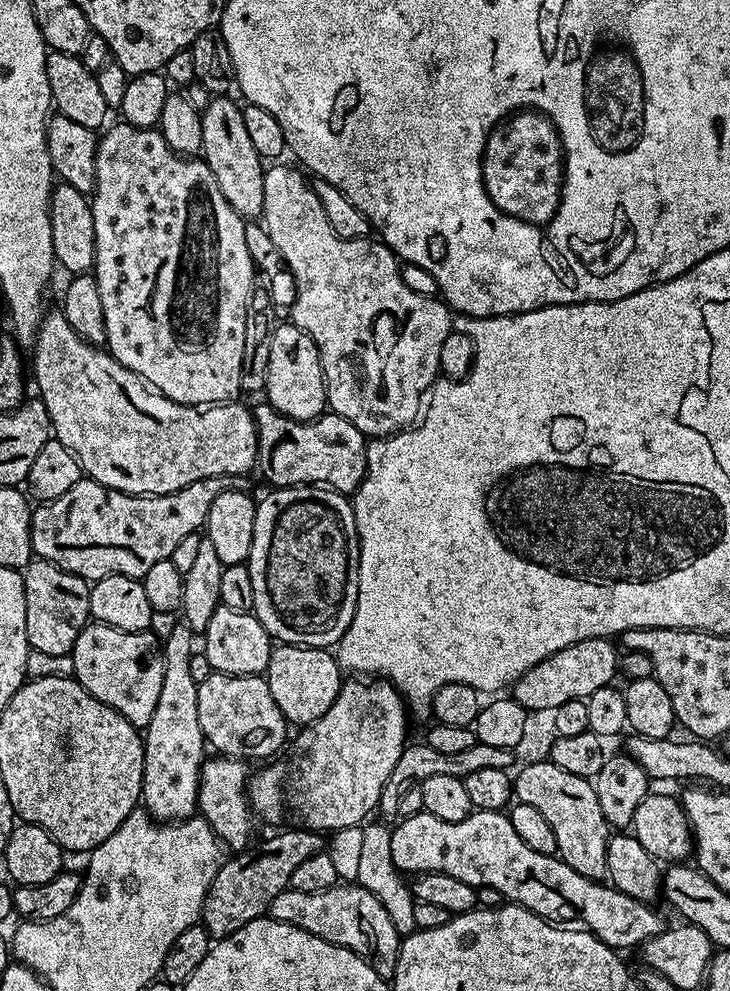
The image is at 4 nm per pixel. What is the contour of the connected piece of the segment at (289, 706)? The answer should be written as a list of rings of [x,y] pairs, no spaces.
[[[280,644],[273,647],[266,679],[270,694],[274,694],[274,702],[278,702],[278,710],[282,710],[289,725],[313,724],[322,718],[322,714],[326,714],[326,710],[330,710],[340,693],[340,668],[341,661],[326,648],[306,648],[302,644]]]

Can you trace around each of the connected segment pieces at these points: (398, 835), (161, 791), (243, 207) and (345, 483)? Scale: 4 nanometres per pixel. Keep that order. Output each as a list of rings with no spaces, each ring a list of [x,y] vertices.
[[[423,810],[405,815],[403,818],[405,820],[397,828],[391,829],[390,838],[390,854],[394,858],[394,866],[399,868],[401,873],[445,872],[454,878],[462,878],[462,882],[472,885],[477,890],[483,889],[482,887],[497,888],[504,898],[530,909],[549,922],[575,922],[583,926],[599,938],[607,948],[639,949],[651,936],[665,931],[666,923],[664,924],[663,918],[648,905],[651,903],[636,900],[607,883],[597,882],[578,874],[578,870],[571,868],[565,860],[560,859],[559,855],[547,856],[538,854],[538,850],[530,850],[530,846],[526,846],[526,842],[518,838],[511,819],[503,811],[476,810],[462,822],[446,822]]]
[[[177,622],[170,638],[162,641],[164,669],[162,670],[162,694],[158,694],[158,706],[154,706],[154,718],[143,729],[144,741],[144,790],[142,808],[157,822],[184,822],[191,812],[197,811],[196,798],[200,785],[200,766],[206,759],[206,741],[202,726],[198,726],[198,684],[190,675],[190,658],[194,651],[194,633],[187,624]]]
[[[220,94],[212,98],[202,113],[202,159],[210,166],[222,190],[222,198],[241,218],[256,218],[264,211],[264,173],[265,161],[254,150],[250,134],[246,134],[246,122],[241,105],[228,100],[227,95]]]
[[[267,402],[254,408],[254,419],[258,472],[260,468],[269,485],[278,488],[320,485],[352,494],[364,481],[368,469],[368,444],[354,422],[333,411],[314,420],[292,420]]]

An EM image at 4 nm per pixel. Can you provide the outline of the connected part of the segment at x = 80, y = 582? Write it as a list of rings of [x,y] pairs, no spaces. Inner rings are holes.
[[[33,558],[22,569],[26,590],[26,638],[31,651],[69,654],[82,629],[90,623],[89,581],[62,570],[49,560]]]

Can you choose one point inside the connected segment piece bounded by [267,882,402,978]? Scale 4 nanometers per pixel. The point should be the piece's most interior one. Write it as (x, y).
(347, 915)

